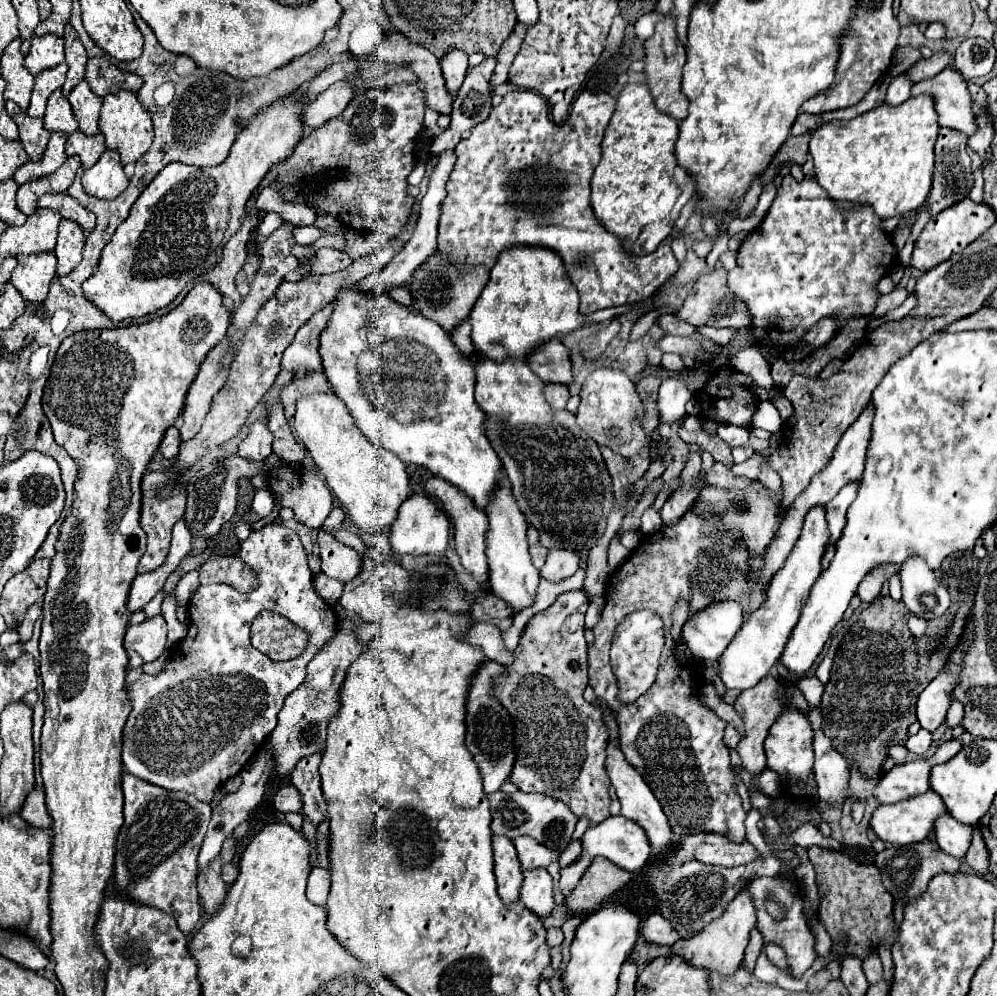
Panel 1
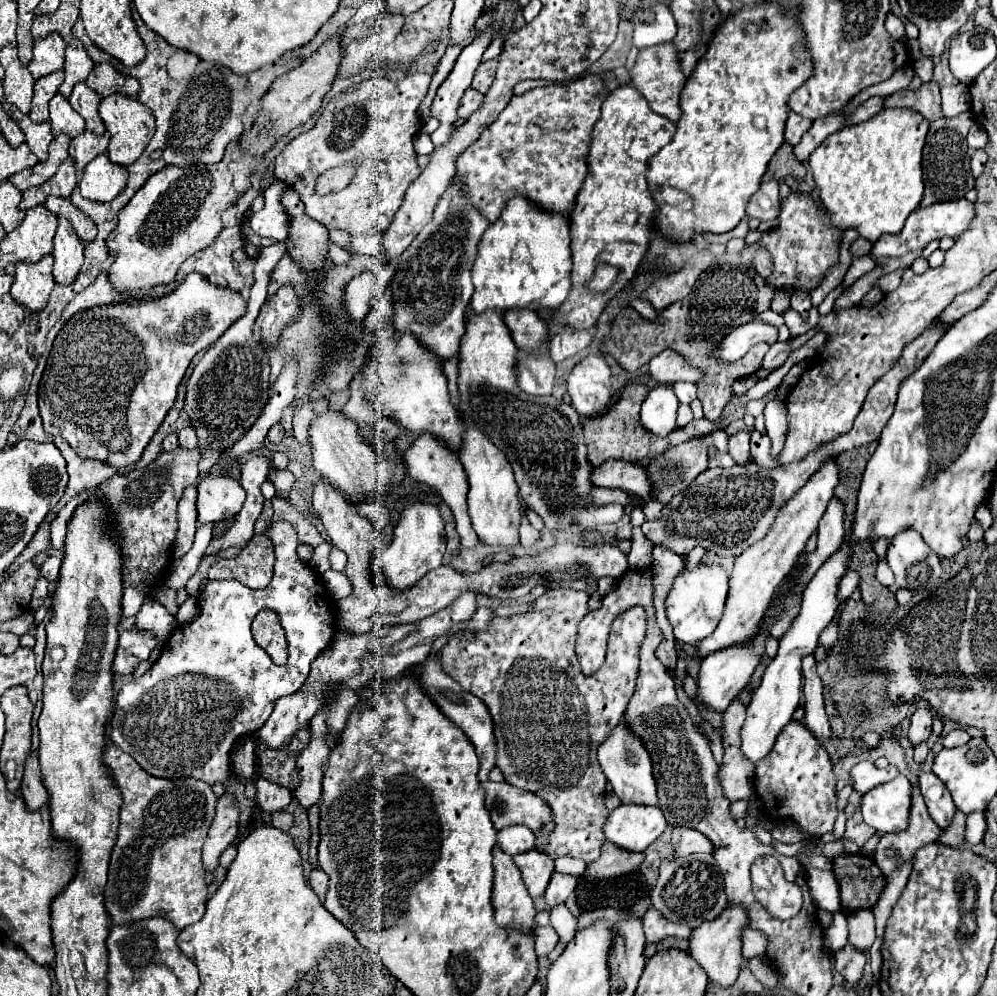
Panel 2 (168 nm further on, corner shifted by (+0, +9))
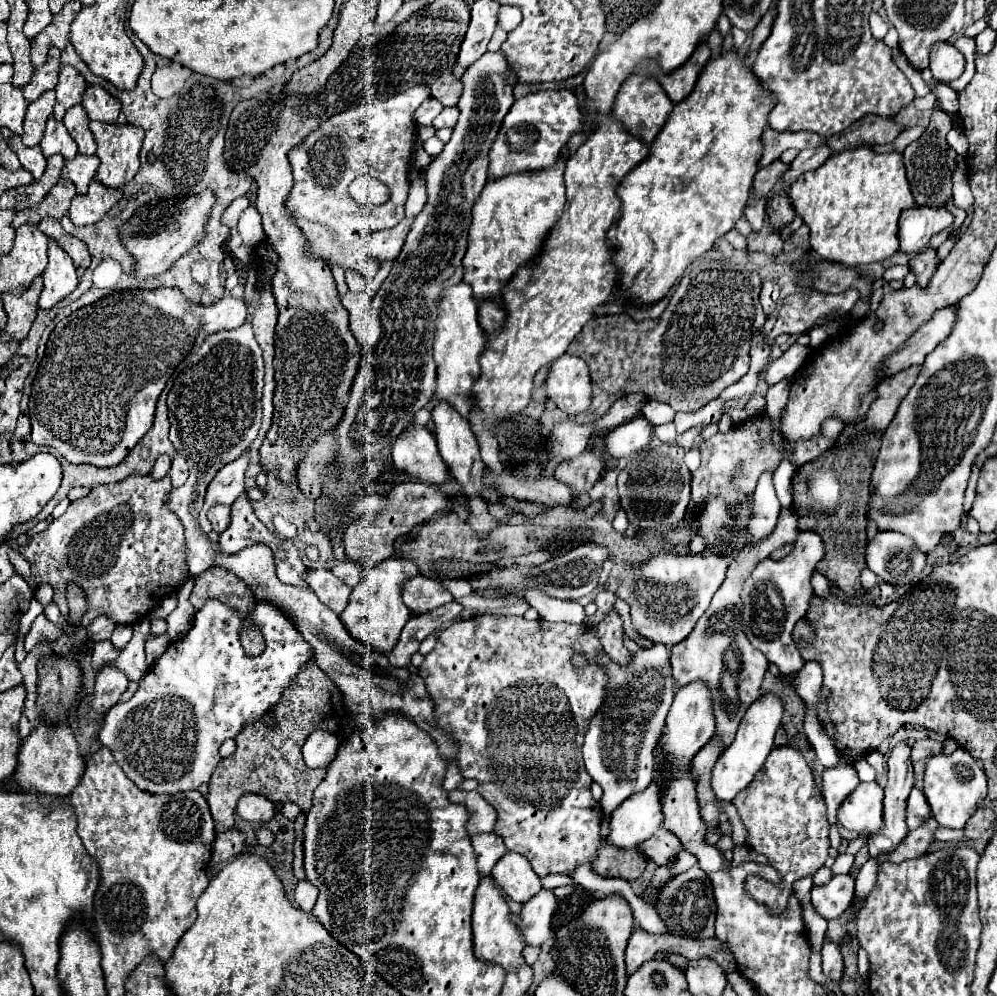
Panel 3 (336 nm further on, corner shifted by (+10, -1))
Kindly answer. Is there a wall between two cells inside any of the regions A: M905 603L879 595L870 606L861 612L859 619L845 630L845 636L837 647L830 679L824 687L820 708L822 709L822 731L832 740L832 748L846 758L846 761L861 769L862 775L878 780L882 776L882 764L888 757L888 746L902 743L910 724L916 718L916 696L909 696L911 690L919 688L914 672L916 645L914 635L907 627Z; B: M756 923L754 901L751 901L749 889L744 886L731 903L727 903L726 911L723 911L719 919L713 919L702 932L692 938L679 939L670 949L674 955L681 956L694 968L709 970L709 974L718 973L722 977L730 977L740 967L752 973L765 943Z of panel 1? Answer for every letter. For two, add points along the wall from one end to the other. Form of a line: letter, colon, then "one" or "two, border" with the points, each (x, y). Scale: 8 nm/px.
A: one
B: two, border (755, 927), (750, 931), (749, 939), (744, 947), (742, 966)

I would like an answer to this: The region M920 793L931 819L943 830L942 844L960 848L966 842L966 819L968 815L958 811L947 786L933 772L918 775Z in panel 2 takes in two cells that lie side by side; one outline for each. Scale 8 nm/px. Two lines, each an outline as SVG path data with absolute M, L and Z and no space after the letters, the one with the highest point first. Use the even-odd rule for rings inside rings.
M933 772L918 775L920 793L931 819L941 830L947 830L958 811L947 786Z
M956 811L953 822L947 830L943 830L942 844L948 845L952 848L960 848L966 842L966 819L968 815L962 811Z

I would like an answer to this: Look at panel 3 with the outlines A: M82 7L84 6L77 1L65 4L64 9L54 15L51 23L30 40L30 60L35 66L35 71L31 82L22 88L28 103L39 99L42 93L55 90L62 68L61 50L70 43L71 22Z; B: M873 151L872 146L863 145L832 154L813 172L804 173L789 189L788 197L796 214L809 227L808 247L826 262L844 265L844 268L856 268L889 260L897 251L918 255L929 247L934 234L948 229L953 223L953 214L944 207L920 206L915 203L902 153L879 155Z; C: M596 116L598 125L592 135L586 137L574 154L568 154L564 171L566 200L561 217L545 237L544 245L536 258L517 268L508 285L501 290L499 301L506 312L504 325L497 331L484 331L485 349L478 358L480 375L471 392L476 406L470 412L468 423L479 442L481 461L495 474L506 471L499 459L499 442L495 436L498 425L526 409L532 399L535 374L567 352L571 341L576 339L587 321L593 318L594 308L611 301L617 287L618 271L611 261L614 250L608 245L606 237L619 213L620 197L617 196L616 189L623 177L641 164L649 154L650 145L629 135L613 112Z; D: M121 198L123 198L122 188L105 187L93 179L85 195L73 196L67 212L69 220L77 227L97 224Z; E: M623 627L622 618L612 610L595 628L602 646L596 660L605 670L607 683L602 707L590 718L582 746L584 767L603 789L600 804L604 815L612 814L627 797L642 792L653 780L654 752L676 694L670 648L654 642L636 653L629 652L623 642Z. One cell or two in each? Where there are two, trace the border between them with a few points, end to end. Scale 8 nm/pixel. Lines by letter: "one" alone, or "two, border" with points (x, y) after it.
A: two, border (60, 50), (57, 47), (51, 47), (46, 54), (45, 61), (40, 67), (35, 69)
B: two, border (916, 204), (906, 208), (898, 216), (897, 239), (899, 250)
C: one
D: one
E: two, border (602, 650), (620, 663), (627, 663), (631, 652)

